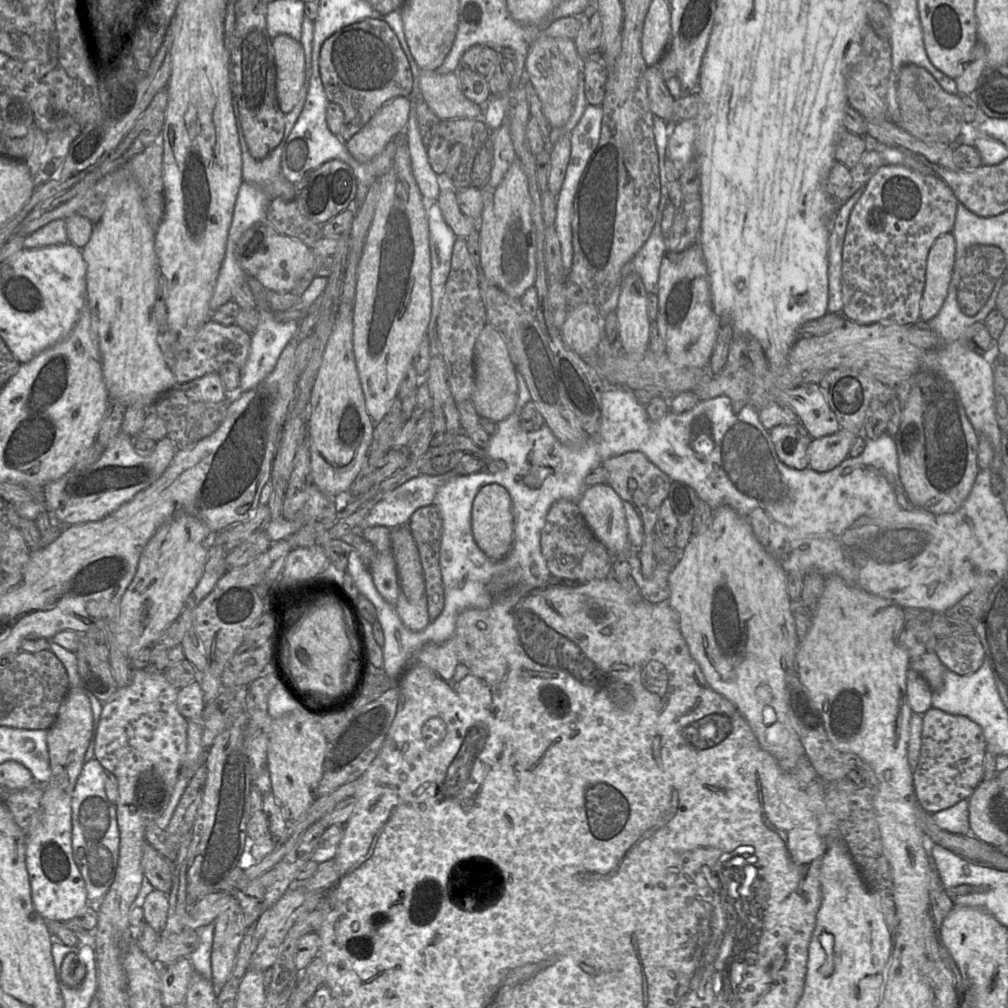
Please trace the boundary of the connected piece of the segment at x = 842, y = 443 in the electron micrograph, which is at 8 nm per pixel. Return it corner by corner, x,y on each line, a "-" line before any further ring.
839,429
832,435
814,438
807,447
808,468
827,472
840,465
847,457
857,433

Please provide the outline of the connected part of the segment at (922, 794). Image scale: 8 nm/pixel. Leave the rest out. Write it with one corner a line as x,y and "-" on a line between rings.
934,707
930,708
925,714
922,715
920,755
916,768
913,770
912,774
914,791
920,806
925,811
933,814
935,812
950,808
956,803
960,802
961,800
964,799
968,800
969,797
973,794
978,784
983,780
985,753
986,753
986,742
983,736
982,729
976,722
972,721
966,716
953,715
946,713
942,710
936,709

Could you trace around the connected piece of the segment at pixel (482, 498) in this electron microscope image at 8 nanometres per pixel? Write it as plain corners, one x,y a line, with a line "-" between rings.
496,483
480,488
472,506
472,532
475,542
489,558
502,559
509,553
514,542
514,515
506,488

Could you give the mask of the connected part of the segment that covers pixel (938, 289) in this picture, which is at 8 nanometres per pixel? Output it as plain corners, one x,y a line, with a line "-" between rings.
951,232
939,236
931,246
925,286
920,301
920,319
930,321
941,309
955,265
956,241

